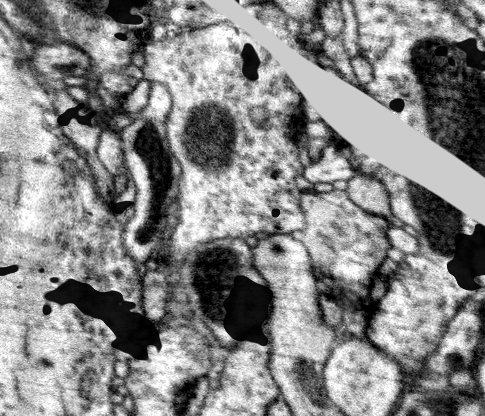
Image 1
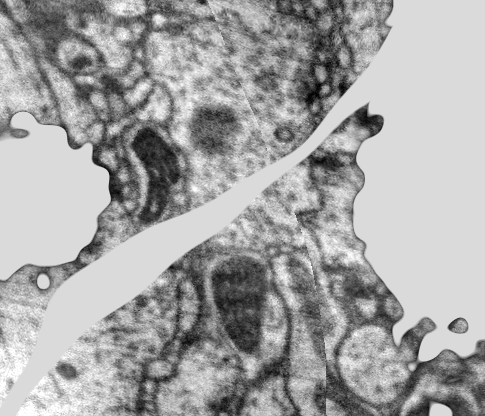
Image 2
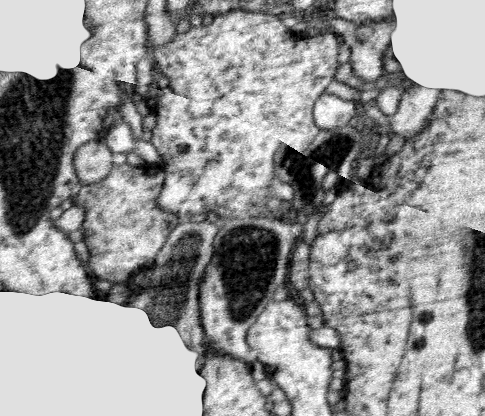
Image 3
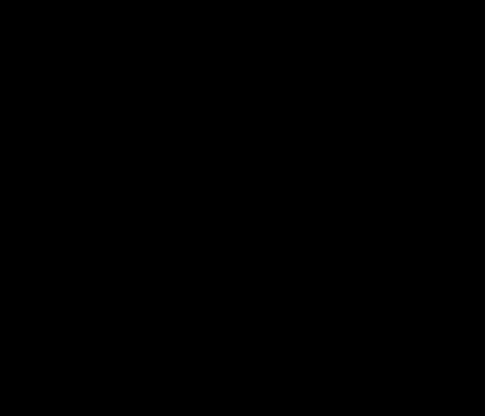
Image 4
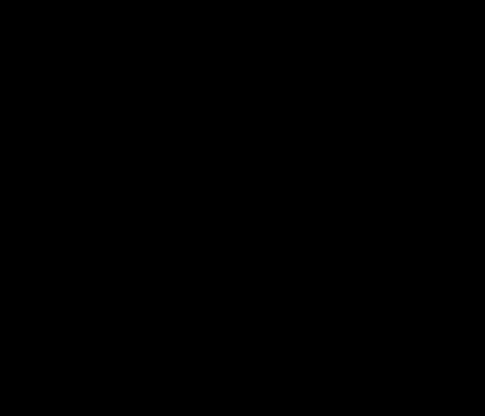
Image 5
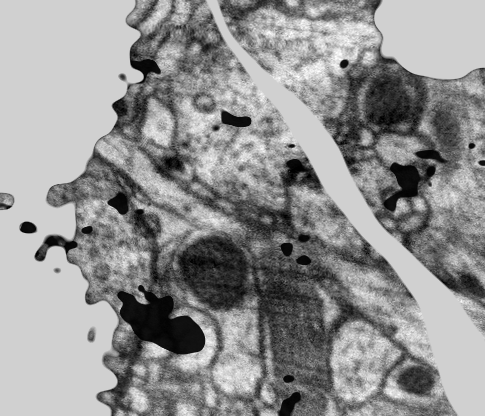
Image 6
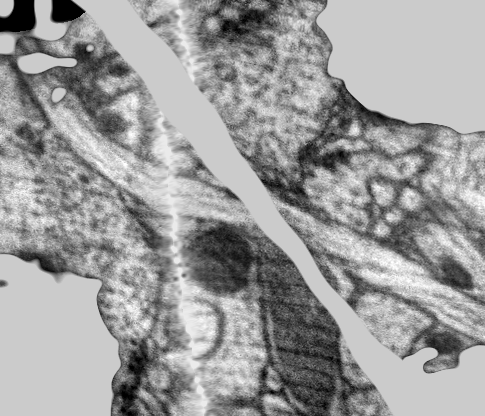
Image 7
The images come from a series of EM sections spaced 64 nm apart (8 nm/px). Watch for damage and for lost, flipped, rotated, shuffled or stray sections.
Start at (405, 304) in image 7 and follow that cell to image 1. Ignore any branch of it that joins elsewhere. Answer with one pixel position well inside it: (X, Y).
(363, 382)

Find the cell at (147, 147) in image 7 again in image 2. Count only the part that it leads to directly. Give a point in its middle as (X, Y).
(159, 107)

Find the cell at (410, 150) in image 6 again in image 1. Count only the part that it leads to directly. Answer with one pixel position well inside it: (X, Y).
(367, 193)

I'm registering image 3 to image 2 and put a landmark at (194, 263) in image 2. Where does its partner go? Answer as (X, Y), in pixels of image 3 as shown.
(296, 230)

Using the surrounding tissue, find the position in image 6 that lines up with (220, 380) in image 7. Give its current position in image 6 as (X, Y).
(223, 387)

